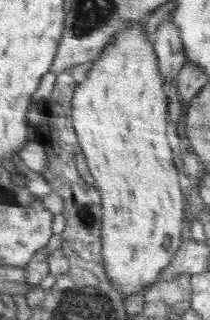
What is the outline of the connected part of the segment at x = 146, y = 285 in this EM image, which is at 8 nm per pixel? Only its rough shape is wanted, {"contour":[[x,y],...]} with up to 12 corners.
{"contour":[[143,22],[72,97],[106,275],[150,290],[185,204]]}

